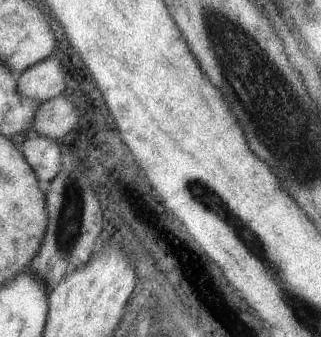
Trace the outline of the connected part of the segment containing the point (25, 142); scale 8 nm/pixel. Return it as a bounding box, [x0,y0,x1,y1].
[17,133,59,182]

